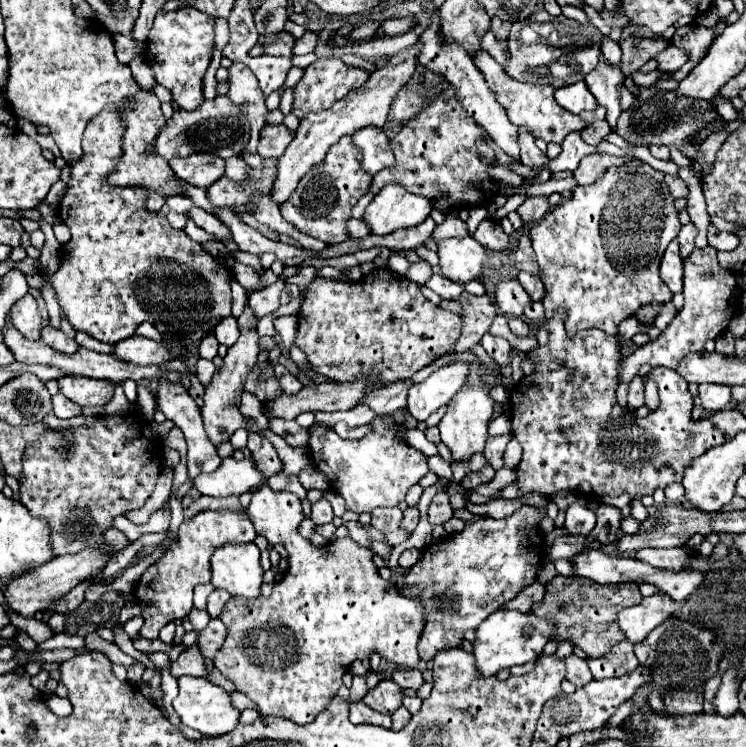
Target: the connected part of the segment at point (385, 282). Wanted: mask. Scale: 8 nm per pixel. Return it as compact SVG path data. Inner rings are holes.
M376 268L360 282L344 284L330 278L316 278L304 296L298 312L298 336L296 346L308 356L310 366L336 382L352 382L366 374L394 372L394 380L412 378L420 368L428 366L436 358L444 356L460 338L460 316L440 306L434 306L424 298L420 286L408 278L392 272L390 268Z

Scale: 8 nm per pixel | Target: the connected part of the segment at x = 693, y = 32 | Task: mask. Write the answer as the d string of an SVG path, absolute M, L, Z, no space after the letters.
M688 24L688 26L682 26L676 30L672 44L686 50L690 60L700 62L704 58L706 48L712 44L712 40L714 40L714 28Z

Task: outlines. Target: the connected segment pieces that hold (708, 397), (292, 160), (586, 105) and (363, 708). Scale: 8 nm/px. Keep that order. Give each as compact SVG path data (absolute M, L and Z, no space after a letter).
M708 384L700 386L700 400L708 412L718 412L728 408L730 404L730 388L724 384Z
M420 44L410 46L408 50L402 50L398 54L394 54L386 66L378 68L376 72L370 74L368 82L364 82L364 86L360 86L360 90L352 90L352 94L348 94L346 98L342 98L340 102L336 102L332 108L318 112L318 114L308 114L308 118L300 120L300 126L296 130L296 138L290 142L290 146L286 148L284 156L278 160L276 168L278 168L278 176L274 182L274 192L272 192L272 200L276 204L286 202L286 198L296 190L298 182L302 180L302 176L316 164L320 164L328 152L328 148L338 142L342 136L350 136L356 130L364 128L364 126L384 126L390 104L394 100L394 96L398 94L398 90L412 78L414 68L416 68L416 60L420 54Z
M576 82L576 84L570 84L570 86L558 88L554 92L554 98L564 110L568 110L572 114L580 114L584 110L596 108L596 100L594 100L594 96L590 94L590 90L586 88L584 82Z
M352 702L350 704L350 720L354 724L376 724L376 726L382 726L382 728L390 728L390 724L392 724L390 716L372 710L364 702Z

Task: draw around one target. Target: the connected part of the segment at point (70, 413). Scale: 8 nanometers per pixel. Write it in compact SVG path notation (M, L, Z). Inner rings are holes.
M56 394L52 396L52 404L54 404L54 414L58 418L74 418L80 414L82 406L76 406L76 402L64 398L64 394Z

